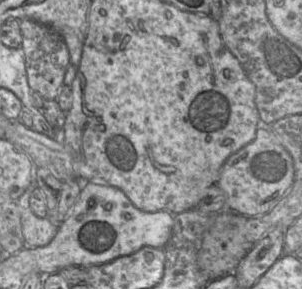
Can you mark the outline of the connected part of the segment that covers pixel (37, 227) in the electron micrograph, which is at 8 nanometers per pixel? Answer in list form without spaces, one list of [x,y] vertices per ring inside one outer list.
[[[31,182],[30,187],[17,200],[20,209],[22,232],[27,247],[42,247],[48,245],[56,236],[60,224],[53,224],[48,218],[40,218],[30,208],[30,196],[36,182]]]

